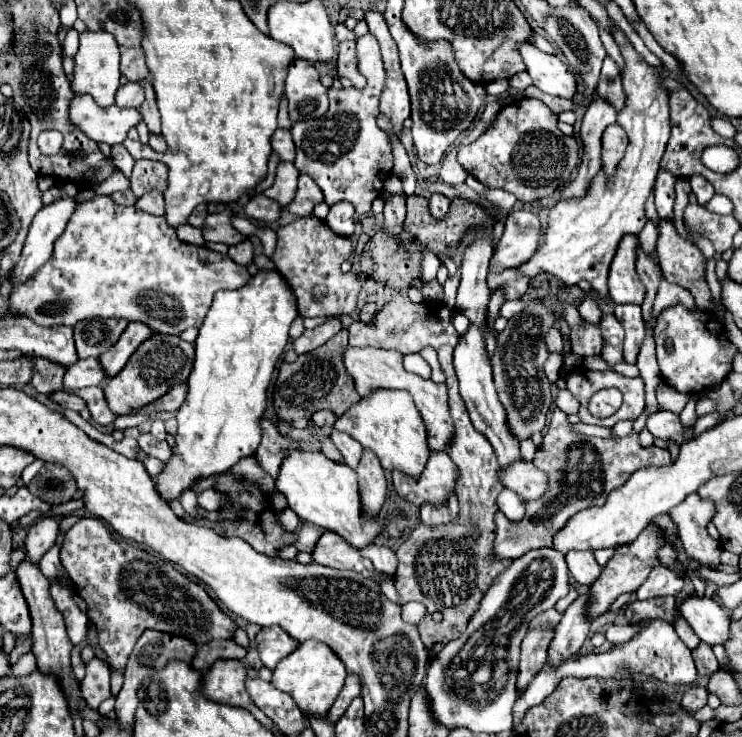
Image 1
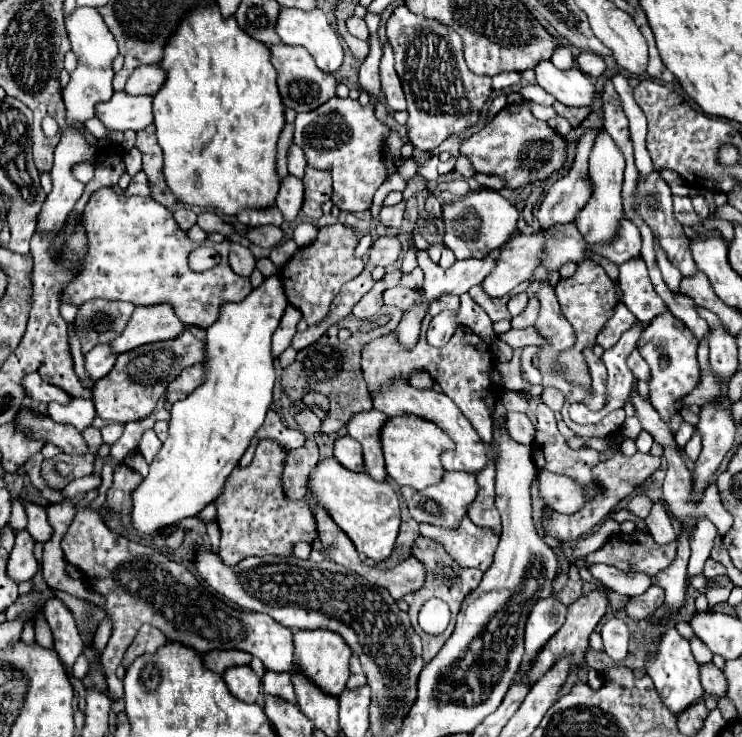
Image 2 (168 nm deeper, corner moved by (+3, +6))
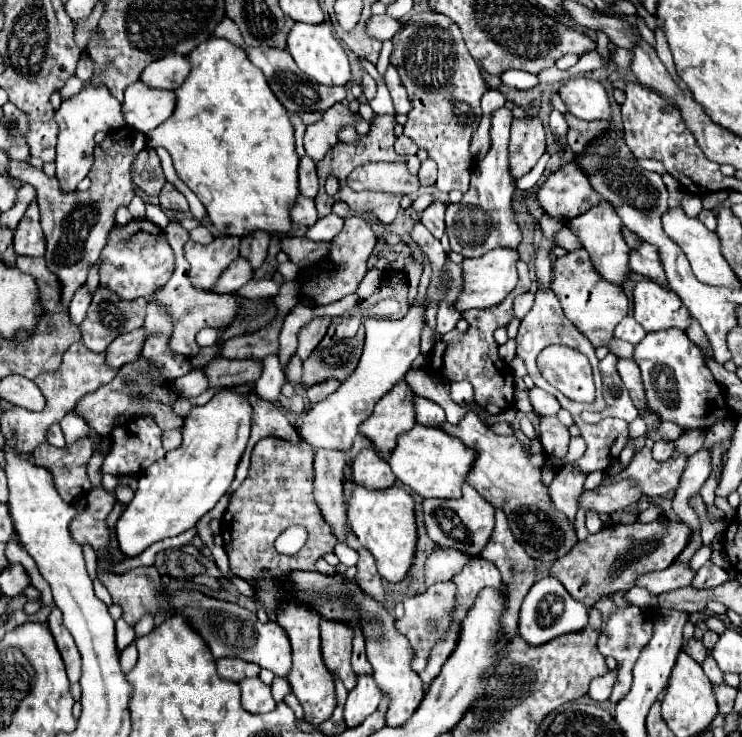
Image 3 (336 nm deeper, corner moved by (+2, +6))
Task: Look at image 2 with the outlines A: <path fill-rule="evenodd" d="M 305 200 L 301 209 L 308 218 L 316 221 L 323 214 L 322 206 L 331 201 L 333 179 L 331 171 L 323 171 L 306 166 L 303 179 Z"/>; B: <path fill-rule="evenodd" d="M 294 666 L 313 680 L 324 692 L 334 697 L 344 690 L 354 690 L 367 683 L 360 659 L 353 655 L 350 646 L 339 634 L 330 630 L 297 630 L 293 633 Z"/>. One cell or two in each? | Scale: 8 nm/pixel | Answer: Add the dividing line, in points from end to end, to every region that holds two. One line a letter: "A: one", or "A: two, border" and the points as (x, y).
A: one
B: two, border (353, 655), (348, 663), (349, 676), (346, 683), (347, 688)

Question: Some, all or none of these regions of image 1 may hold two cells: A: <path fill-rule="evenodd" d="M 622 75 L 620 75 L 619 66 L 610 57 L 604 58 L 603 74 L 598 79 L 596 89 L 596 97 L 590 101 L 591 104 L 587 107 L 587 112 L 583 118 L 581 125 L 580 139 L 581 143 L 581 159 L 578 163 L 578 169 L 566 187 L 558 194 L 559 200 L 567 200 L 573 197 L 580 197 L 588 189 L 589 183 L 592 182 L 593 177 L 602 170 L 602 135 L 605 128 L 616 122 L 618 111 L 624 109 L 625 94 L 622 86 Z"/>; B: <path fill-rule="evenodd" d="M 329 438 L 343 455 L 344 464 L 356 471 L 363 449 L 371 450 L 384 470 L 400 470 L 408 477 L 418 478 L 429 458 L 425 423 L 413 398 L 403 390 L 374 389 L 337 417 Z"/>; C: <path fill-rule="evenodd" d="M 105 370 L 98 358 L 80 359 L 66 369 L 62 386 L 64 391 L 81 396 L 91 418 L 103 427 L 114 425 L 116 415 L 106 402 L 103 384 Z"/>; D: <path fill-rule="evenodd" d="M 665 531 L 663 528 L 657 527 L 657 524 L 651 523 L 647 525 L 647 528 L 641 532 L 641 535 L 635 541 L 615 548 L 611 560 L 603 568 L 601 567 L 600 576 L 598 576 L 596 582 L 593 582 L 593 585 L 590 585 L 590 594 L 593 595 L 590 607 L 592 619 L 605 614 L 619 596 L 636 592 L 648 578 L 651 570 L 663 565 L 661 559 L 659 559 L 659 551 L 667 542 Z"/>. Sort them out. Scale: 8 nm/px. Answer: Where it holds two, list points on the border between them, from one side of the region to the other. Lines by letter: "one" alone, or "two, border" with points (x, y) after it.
A: two, border (596, 96), (604, 97), (618, 110)
B: two, border (333, 429), (339, 429), (348, 433), (364, 448)
C: two, border (102, 386), (93, 385), (71, 391)
D: one

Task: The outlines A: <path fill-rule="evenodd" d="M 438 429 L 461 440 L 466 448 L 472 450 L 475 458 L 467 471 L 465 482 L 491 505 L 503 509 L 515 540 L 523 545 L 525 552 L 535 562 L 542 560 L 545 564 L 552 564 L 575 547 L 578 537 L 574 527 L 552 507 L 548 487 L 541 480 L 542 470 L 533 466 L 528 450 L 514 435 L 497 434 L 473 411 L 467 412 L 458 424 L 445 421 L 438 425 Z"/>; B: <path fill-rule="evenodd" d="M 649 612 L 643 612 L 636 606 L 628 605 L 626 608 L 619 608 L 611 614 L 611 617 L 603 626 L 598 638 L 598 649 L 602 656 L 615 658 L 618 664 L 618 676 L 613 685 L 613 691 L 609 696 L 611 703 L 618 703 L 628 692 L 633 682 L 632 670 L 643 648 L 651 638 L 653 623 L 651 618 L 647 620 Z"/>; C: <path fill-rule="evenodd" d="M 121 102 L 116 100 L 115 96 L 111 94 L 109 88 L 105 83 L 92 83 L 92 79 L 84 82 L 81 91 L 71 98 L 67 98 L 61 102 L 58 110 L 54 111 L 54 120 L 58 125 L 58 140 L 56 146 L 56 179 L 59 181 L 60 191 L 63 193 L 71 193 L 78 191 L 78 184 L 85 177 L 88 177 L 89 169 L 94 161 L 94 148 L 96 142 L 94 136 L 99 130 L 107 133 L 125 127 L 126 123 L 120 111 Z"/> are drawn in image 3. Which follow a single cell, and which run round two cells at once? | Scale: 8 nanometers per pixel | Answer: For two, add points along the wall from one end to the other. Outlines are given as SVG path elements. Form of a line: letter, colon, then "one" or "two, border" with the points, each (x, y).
A: one
B: one
C: one

